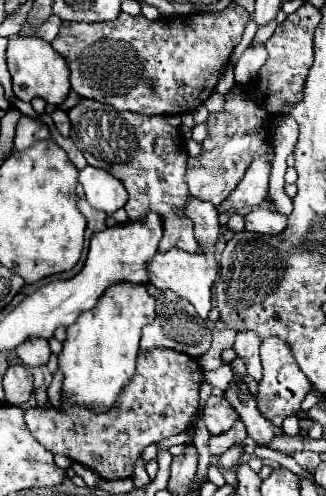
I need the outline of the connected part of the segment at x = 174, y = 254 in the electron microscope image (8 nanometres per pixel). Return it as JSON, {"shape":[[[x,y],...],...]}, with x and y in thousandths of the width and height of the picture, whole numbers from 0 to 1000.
{"shape":[[[521,502],[509,510],[479,510],[472,522],[454,530],[460,542],[460,571],[479,575],[485,583],[515,583],[552,595],[558,603],[577,603],[607,635],[620,643],[638,639],[638,627],[650,623],[650,579],[669,558],[669,530],[650,514],[626,510],[571,510],[558,502]]]}

